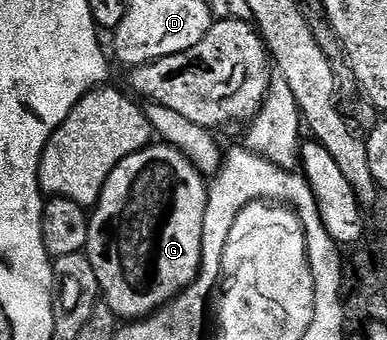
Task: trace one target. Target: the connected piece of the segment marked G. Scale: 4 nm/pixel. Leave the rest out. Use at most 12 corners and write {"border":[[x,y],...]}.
{"border":[[170,143],[109,175],[85,252],[134,323],[200,276],[204,174]]}

